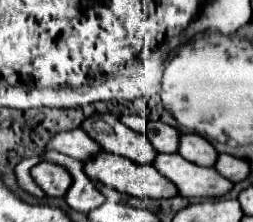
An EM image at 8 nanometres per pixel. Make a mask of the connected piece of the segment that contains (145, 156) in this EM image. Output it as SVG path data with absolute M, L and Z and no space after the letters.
M110 115L110 129L112 129L112 133L110 135L106 135L106 133L100 133L100 131L94 131L92 129L92 119L88 119L86 123L84 123L84 129L100 143L100 147L104 149L104 151L108 151L108 153L116 153L116 155L120 155L120 157L126 157L126 159L130 159L130 161L134 161L134 163L148 163L148 165L152 165L154 163L154 159L156 159L156 149L152 147L152 143L144 137L144 135L140 135L140 133L136 133L136 131L132 131L132 129L128 129L126 125L122 125L114 115Z

